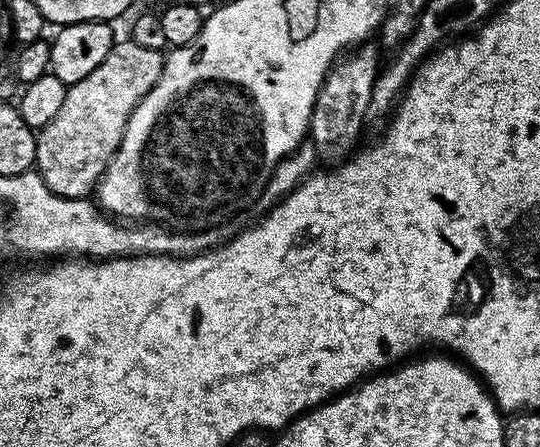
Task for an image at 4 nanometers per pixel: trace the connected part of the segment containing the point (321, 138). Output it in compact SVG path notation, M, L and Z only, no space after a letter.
M362 45L352 53L354 56L349 54L335 62L316 98L310 122L309 140L310 143L313 142L315 152L323 164L333 166L350 157L358 145L361 130L364 131L365 112L379 73L377 52L372 46Z

